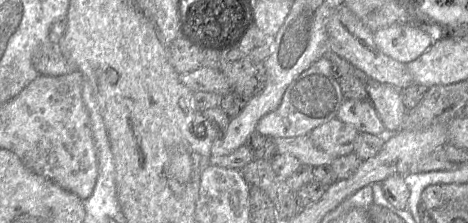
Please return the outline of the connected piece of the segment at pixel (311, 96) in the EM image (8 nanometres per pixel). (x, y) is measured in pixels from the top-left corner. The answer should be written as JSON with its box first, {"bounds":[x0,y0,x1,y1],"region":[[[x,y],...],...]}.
{"bounds":[256,55,345,138],"region":[[[325,55],[315,61],[288,86],[279,107],[259,120],[256,132],[272,138],[309,135],[316,127],[336,118],[345,99],[335,78],[331,61]]]}

